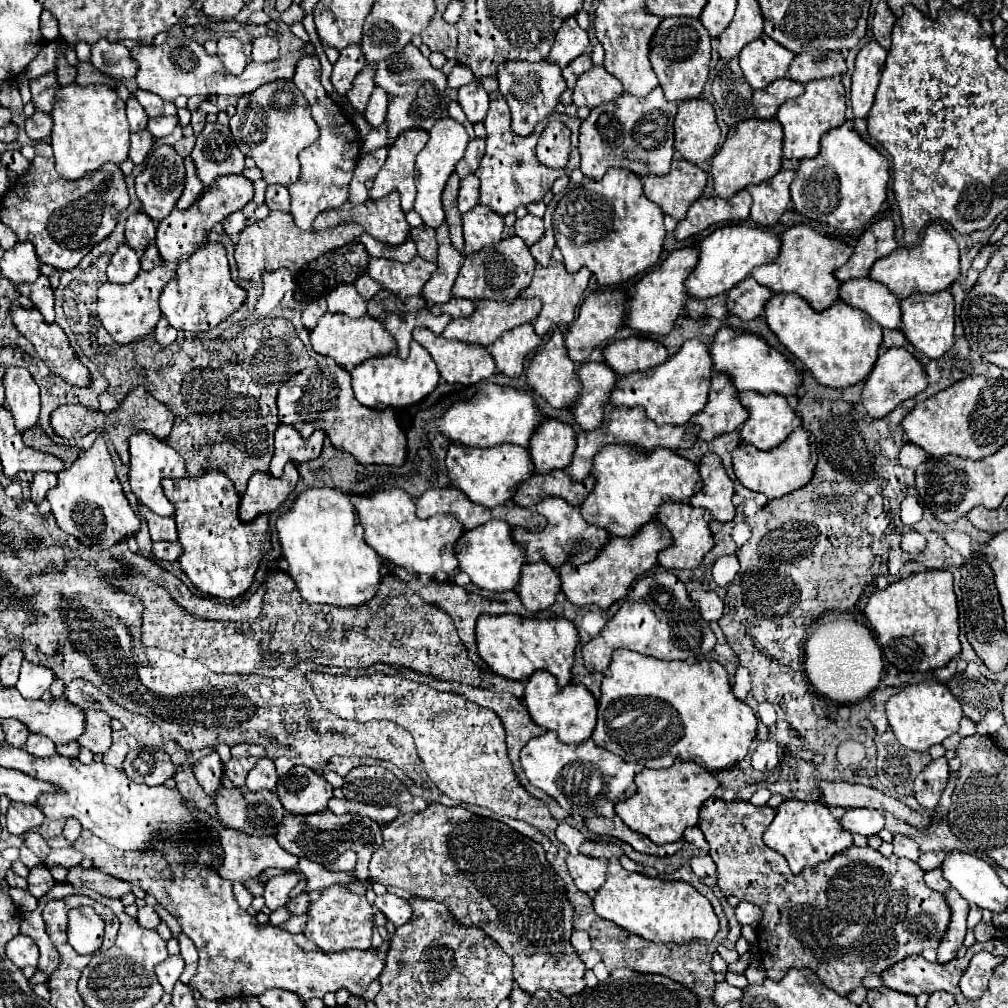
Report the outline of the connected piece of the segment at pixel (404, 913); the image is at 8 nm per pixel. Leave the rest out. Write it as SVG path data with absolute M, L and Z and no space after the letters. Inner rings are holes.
M388 892L382 894L382 896L376 896L374 906L376 906L394 926L404 924L404 922L410 920L410 916L412 916L412 908L410 908L408 900L398 898L398 896L394 896L394 894L388 894Z

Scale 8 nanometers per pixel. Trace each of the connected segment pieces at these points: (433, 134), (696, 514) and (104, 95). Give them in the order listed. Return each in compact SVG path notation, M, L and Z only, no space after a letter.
M450 116L440 118L432 130L430 130L430 140L426 142L426 146L422 148L422 152L416 156L416 202L414 202L414 210L420 214L420 218L424 220L426 226L430 228L438 228L444 222L444 210L442 210L442 190L446 186L448 176L454 172L456 162L462 158L466 144L468 144L468 134L466 128L452 120Z
M664 502L656 512L656 520L660 524L664 524L672 534L672 544L668 548L664 548L662 552L658 552L658 564L668 570L670 568L696 568L696 566L700 566L706 552L714 546L712 532L708 530L708 522L704 520L704 510L688 506L688 502L680 502L680 504Z
M68 84L62 86L62 94L58 94L58 102L52 108L52 136L50 144L54 148L56 170L68 178L78 180L82 174L98 170L104 162L120 164L128 156L130 148L130 126L126 122L124 100L118 98L116 90L108 84Z

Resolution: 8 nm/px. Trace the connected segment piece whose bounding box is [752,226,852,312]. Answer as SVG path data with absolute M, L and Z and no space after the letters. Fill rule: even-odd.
M792 226L782 236L782 248L776 262L758 266L752 270L752 276L762 284L768 286L774 294L798 294L802 296L816 312L826 310L836 298L838 298L838 282L834 278L834 270L842 266L850 254L852 248L846 246L840 240L826 238L812 228L806 226Z

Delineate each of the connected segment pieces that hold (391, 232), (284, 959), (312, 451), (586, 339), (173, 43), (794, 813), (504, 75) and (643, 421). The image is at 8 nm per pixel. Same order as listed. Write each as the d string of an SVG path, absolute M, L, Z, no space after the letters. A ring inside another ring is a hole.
M398 190L390 192L386 198L380 198L380 200L372 200L368 198L366 202L362 204L352 204L352 202L346 202L344 206L340 208L334 208L334 210L324 210L322 214L318 214L318 218L314 220L314 230L326 230L330 226L336 226L336 224L342 224L342 222L356 222L356 224L362 224L364 230L374 236L376 240L384 242L384 244L402 244L406 242L406 238L410 236L410 226L404 218L404 212L400 208L400 196L398 196Z
M82 830L82 834L80 834L80 838L72 844L76 850L80 850L84 856L88 856L88 858L92 858L92 862L94 862L94 866L98 868L98 870L102 870L102 872L106 872L106 874L110 874L110 876L116 876L116 878L122 878L122 880L126 880L126 882L130 882L130 884L134 884L134 886L140 886L142 890L146 890L148 894L152 894L176 920L178 920L178 924L182 926L182 932L194 942L194 946L196 946L196 950L198 950L198 954L200 954L200 964L198 964L198 972L196 972L196 976L190 980L190 988L196 988L204 998L210 998L210 1000L222 1000L222 998L244 998L244 996L260 996L264 990L268 990L268 988L282 988L282 990L292 990L292 992L296 992L298 996L302 996L304 1000L310 1000L310 998L322 998L326 992L336 992L336 990L340 990L340 988L348 988L352 994L358 994L358 996L362 996L364 992L366 992L366 988L368 988L368 984L372 982L372 980L376 980L378 976L380 976L380 972L382 972L382 968L384 968L384 960L382 958L378 958L374 952L370 952L370 950L344 950L344 952L324 952L324 950L320 950L314 942L310 942L304 934L290 934L288 930L284 930L284 928L280 928L280 926L270 926L270 924L258 924L256 922L256 918L254 916L250 916L246 910L242 910L240 906L238 906L238 902L236 902L236 898L234 898L234 892L232 892L232 882L230 880L226 880L226 878L222 878L220 876L220 868L222 868L222 858L224 858L224 850L214 850L214 848L220 848L220 844L214 840L214 838L210 838L210 842L206 842L206 840L182 840L178 846L164 846L166 850L146 850L146 852L118 852L116 848L110 848L106 842L102 842L102 838L98 838L98 836L94 836L94 834L90 834L88 830Z
M280 424L274 438L274 456L270 464L272 476L278 478L286 462L300 464L316 458L322 450L322 442L324 442L322 430L314 430L310 438L302 438L302 434L294 426Z
M600 290L586 296L586 300L578 310L578 318L572 322L568 334L564 336L564 344L572 362L584 364L596 346L600 346L604 340L610 340L616 334L624 318L624 302L626 302L626 294L620 290Z
M166 38L164 44L160 46L146 46L146 44L138 44L132 48L132 56L138 60L140 68L136 74L136 82L138 88L148 90L158 94L162 100L176 100L180 94L184 96L202 96L202 94L234 94L234 96L242 96L248 94L256 88L260 88L262 84L274 82L274 80L292 80L294 76L294 66L298 62L298 58L302 54L312 54L314 46L308 44L304 48L300 48L298 52L286 56L286 58L278 58L276 62L266 62L266 64L256 64L250 62L244 70L242 76L234 76L230 72L224 70L222 62L216 56L210 56L202 44L194 42L192 38Z
M784 800L778 806L778 814L770 828L764 834L766 846L780 852L794 874L800 874L804 868L812 868L818 862L826 862L834 854L852 846L852 834L846 832L838 818L832 816L830 808L822 802L798 802L798 800Z
M550 60L502 62L498 66L496 78L500 84L500 92L504 94L512 112L512 130L518 136L530 136L534 132L534 126L554 110L556 102L560 100L560 94L566 90L566 82L560 74L560 66Z
M606 406L604 408L604 420L602 426L592 430L592 432L580 432L576 436L576 450L572 456L572 462L564 468L564 472L568 474L570 480L578 482L582 478L586 478L590 474L590 466L592 466L592 458L596 452L602 450L602 446L610 444L610 442L626 442L626 444L634 444L640 446L644 450L654 450L658 446L670 448L670 450L678 450L678 448L690 448L696 442L696 434L698 430L688 430L688 438L686 438L686 428L684 426L656 426L654 422L650 422L650 418L646 418L644 410L638 408L616 408L616 406Z

